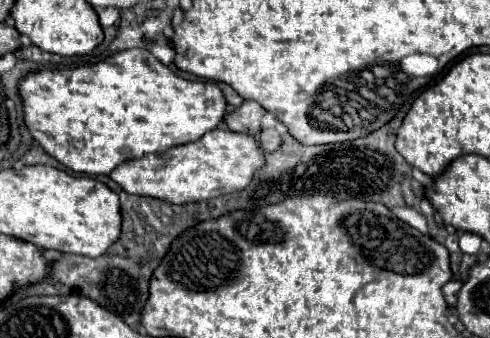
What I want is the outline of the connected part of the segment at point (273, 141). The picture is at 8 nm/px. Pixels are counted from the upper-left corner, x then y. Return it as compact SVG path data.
M264 128L260 134L260 144L266 148L266 152L274 152L282 144L282 134L276 128Z

